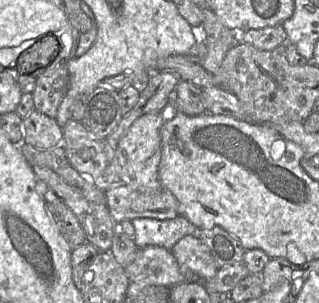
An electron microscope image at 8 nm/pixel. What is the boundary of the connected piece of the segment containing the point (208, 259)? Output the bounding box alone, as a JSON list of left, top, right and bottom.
[171,235,219,281]

